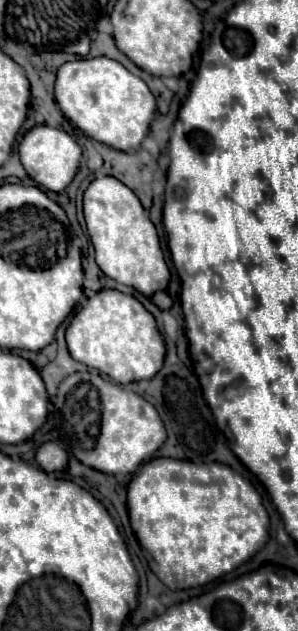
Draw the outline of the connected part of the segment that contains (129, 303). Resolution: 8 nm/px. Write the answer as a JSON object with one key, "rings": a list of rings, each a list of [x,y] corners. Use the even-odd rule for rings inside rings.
{"rings":[[[101,290],[93,298],[87,300],[87,306],[83,306],[73,316],[73,320],[67,328],[67,348],[69,348],[69,354],[77,362],[97,368],[99,372],[107,374],[109,378],[113,378],[119,384],[129,384],[129,382],[153,378],[161,370],[163,358],[165,358],[165,342],[163,342],[163,336],[155,324],[155,318],[143,308],[143,304],[137,298],[123,294],[119,290]]]}

